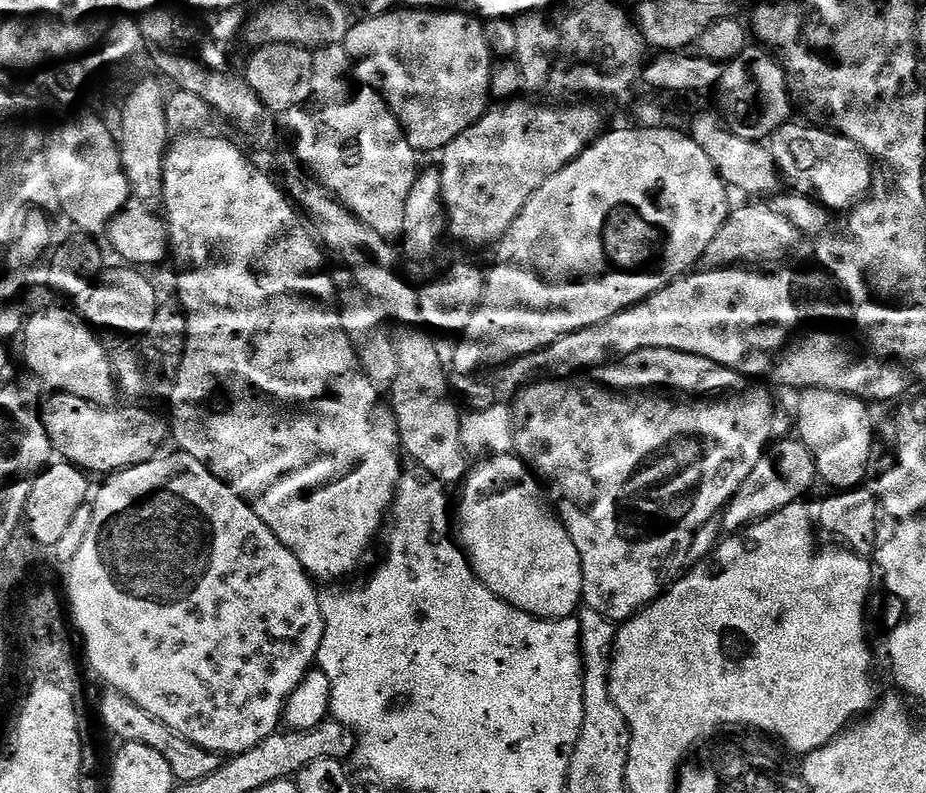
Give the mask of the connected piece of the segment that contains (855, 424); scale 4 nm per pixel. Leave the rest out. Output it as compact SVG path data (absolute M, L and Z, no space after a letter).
M805 388L799 393L800 401L796 404L796 420L794 416L794 432L810 451L816 463L816 475L821 481L825 480L832 490L855 490L865 483L864 479L868 476L868 463L872 460L872 412L867 403L861 400L859 396L851 396L845 392L835 392L825 388Z

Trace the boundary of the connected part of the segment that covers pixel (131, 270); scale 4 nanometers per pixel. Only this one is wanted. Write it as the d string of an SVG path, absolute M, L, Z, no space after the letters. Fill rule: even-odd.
M132 266L119 267L109 267L92 291L83 297L82 315L97 333L113 332L116 336L139 338L146 330L150 330L150 322L154 322L158 303L156 288L140 273L143 271Z

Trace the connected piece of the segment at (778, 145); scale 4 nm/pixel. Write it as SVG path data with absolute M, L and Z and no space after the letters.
M789 122L777 130L767 141L767 147L777 170L793 192L809 196L833 213L847 213L861 200L867 200L873 191L872 157L841 132L833 132L827 126L817 126L811 122L796 124Z

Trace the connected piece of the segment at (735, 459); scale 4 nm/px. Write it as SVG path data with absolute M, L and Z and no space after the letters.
M651 348L638 350L634 354L604 365L603 368L585 371L575 378L544 378L539 382L521 387L517 391L520 393L517 394L516 401L511 401L510 404L512 417L516 420L514 452L546 485L551 503L560 521L566 526L574 546L578 546L578 558L582 558L583 603L586 607L590 610L598 610L602 618L613 622L623 622L635 616L647 604L654 603L659 596L664 595L673 581L685 571L689 563L688 551L692 548L692 539L697 539L703 524L717 519L723 513L724 505L731 500L738 486L746 482L750 470L758 466L758 462L763 458L773 439L772 396L766 389L759 386L764 387L747 376L716 364L713 360L678 350Z

